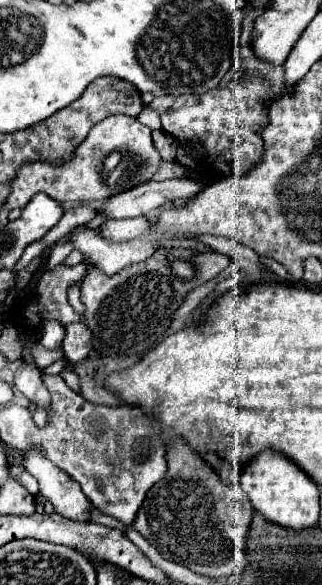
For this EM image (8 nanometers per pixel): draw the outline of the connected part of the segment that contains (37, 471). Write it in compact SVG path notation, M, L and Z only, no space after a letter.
M38 450L22 452L22 458L24 458L24 468L38 480L40 494L52 502L56 514L68 520L90 522L92 504L84 496L80 484L58 472L58 468Z

